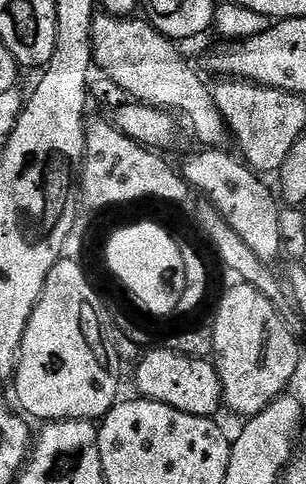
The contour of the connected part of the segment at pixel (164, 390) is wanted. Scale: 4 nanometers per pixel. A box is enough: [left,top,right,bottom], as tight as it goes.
[134,347,223,417]

